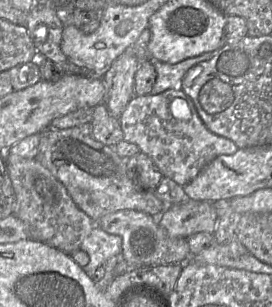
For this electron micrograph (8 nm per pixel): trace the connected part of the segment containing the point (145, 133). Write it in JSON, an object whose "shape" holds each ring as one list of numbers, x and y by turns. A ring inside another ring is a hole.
{"shape":[[168,89,157,95,135,95,119,122,124,140,136,144,153,160,164,177,183,187,216,157,232,155,239,149,233,141,214,134,205,126,192,100,182,90]]}

